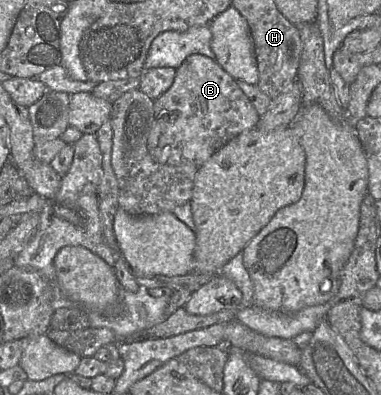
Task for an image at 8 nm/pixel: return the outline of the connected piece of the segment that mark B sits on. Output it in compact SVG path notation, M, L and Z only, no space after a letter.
M201 54L188 56L176 70L172 86L154 101L154 121L148 150L154 161L167 165L193 163L198 167L234 137L257 126L260 116L244 92L215 59Z

